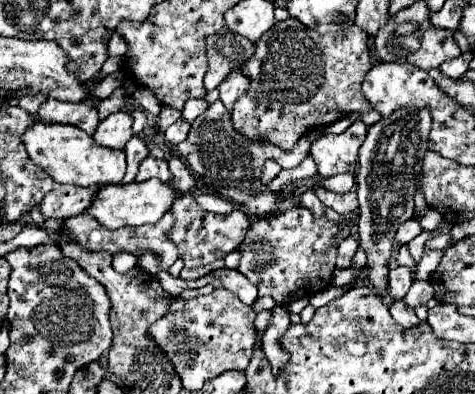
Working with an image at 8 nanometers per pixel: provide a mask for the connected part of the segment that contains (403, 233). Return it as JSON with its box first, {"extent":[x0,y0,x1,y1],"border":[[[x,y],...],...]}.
{"extent":[395,220,421,244],"border":[[[407,220],[405,224],[399,226],[397,234],[395,234],[395,242],[397,244],[409,244],[417,234],[421,232],[421,226],[417,220]]]}

